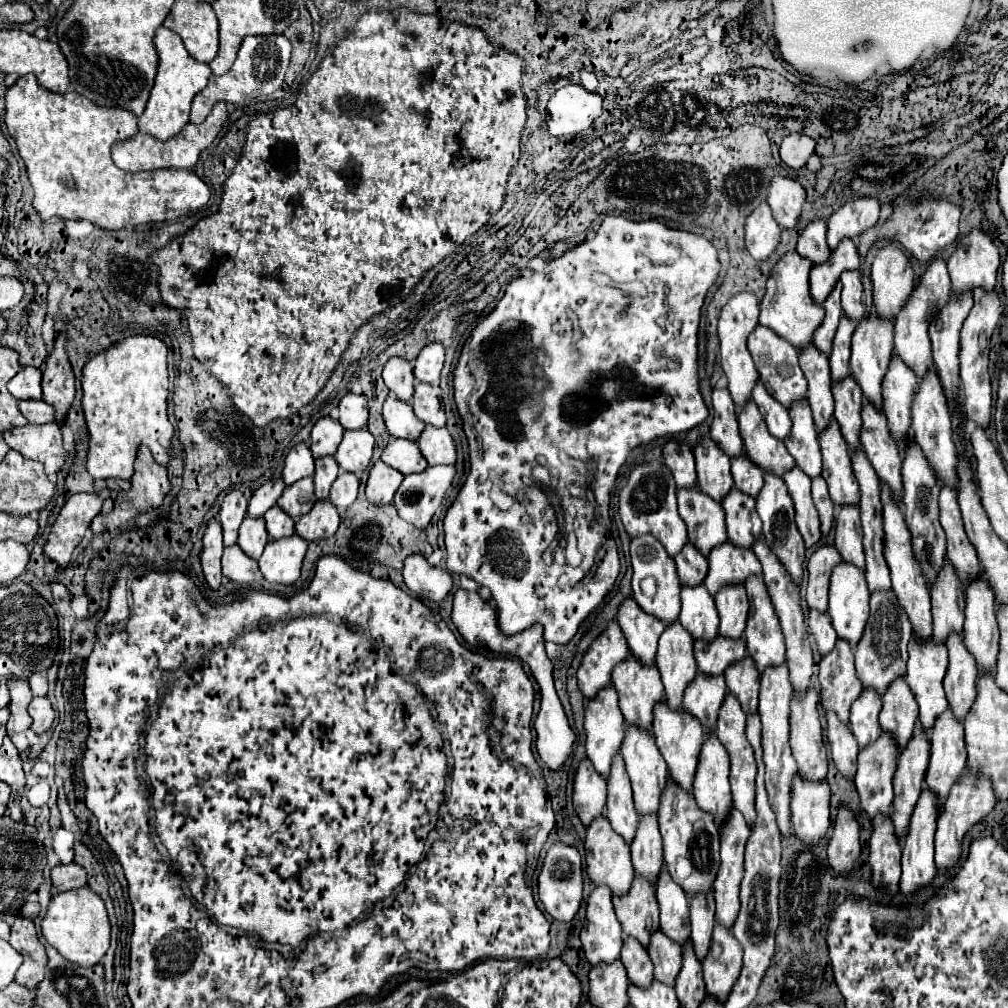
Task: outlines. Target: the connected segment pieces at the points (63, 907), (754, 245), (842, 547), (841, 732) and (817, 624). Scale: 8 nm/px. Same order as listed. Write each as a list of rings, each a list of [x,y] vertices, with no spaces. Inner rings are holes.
[[[89,887],[71,889],[71,891],[55,895],[51,899],[47,915],[41,923],[41,931],[49,945],[53,945],[67,961],[71,961],[79,967],[97,965],[109,949],[111,925],[109,925],[107,909],[105,909],[101,897],[95,891],[91,891]]]
[[[767,203],[757,207],[745,223],[745,245],[747,251],[757,259],[765,261],[781,243],[781,227],[771,215]]]
[[[845,507],[837,513],[837,527],[835,527],[835,549],[839,551],[845,563],[851,563],[859,569],[865,567],[865,553],[863,553],[863,537],[857,529],[859,521],[859,507]]]
[[[827,713],[827,739],[831,743],[831,757],[837,771],[845,779],[855,779],[857,773],[857,741],[847,725],[841,725],[833,713]]]
[[[809,611],[807,623],[809,623],[809,629],[811,629],[813,637],[815,637],[819,653],[827,655],[837,643],[837,635],[835,635],[835,629],[833,629],[833,625],[829,621],[829,615],[819,613],[819,611]]]

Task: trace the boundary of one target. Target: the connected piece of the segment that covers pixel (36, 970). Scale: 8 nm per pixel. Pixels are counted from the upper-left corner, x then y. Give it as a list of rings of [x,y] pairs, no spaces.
[[[17,915],[13,919],[13,925],[11,925],[9,943],[17,951],[21,951],[21,955],[25,959],[23,965],[19,967],[17,975],[15,975],[15,981],[25,985],[25,987],[29,987],[29,989],[35,989],[43,981],[49,957],[45,953],[45,947],[37,939],[37,931],[35,931],[33,919]]]

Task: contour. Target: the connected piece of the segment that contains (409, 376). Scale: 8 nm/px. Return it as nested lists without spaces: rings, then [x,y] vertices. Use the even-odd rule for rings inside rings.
[[[401,357],[389,359],[389,363],[383,367],[383,381],[393,397],[409,401],[413,397],[413,387],[415,387],[411,361],[405,361]]]

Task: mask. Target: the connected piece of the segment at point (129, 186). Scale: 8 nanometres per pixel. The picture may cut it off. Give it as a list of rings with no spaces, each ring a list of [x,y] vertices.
[[[35,75],[19,77],[5,101],[5,123],[27,165],[35,189],[33,207],[43,219],[87,219],[105,231],[115,231],[125,225],[173,221],[209,201],[209,187],[193,171],[127,173],[113,163],[113,145],[139,133],[137,117],[127,109],[99,107],[75,91],[51,93],[37,83]]]

